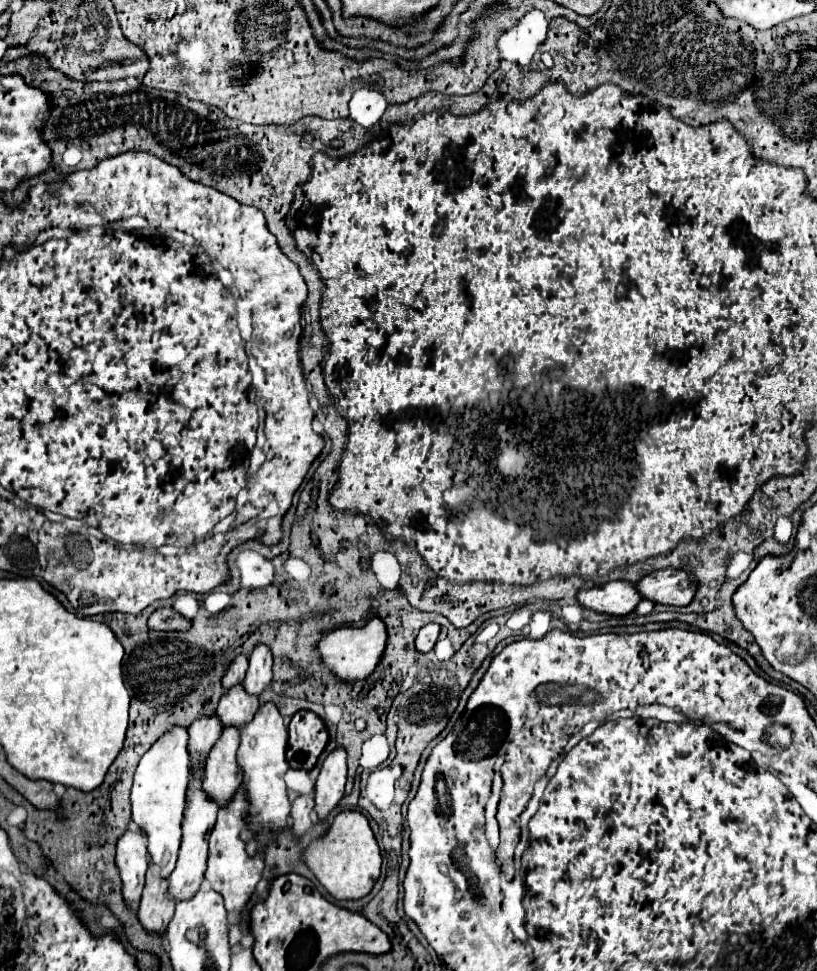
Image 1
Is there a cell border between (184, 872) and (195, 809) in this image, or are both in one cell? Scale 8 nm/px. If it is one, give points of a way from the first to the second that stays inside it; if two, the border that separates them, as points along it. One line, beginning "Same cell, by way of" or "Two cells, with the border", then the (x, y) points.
Same cell, by way of (196, 841)

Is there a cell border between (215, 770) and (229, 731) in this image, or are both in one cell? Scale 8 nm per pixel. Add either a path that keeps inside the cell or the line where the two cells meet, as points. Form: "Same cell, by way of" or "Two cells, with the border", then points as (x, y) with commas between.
Same cell, by way of (220, 749)

